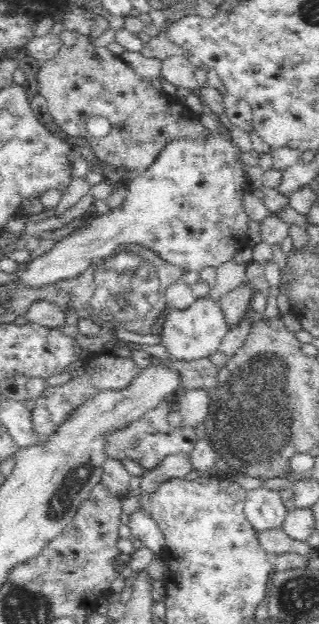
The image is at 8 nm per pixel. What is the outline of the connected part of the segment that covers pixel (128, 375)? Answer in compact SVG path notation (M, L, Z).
M103 354L100 358L93 358L92 362L86 364L86 371L83 375L74 377L62 385L47 386L44 389L36 399L37 407L30 414L31 432L41 437L50 434L79 401L86 400L88 396L92 396L100 388L124 388L130 384L131 380L134 380L134 376L140 371L141 368L134 363L130 356L124 358L124 356Z

